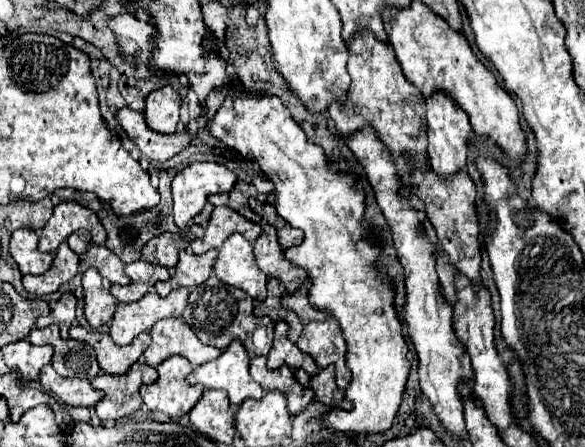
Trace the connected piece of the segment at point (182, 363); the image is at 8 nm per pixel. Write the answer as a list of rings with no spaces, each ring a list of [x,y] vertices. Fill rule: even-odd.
[[[171,356],[157,366],[159,374],[165,374],[165,380],[141,386],[141,398],[153,412],[163,412],[175,420],[185,416],[203,394],[201,386],[191,386],[187,376],[191,374],[191,364],[183,356]]]

